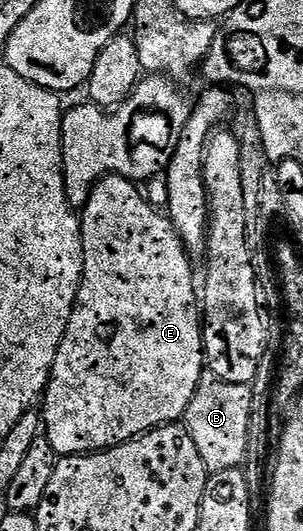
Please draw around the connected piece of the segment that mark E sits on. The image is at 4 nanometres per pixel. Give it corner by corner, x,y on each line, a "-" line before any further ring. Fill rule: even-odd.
103,176
102,179
92,187
92,192
88,196
82,211
79,213
80,217
80,237
82,238
82,250
84,251
84,269
82,270
82,278
80,279
80,289
76,295
76,301
72,307
70,314
70,322
66,326
66,334
62,338
62,342
58,346
58,354
54,358
54,366
52,373
48,379
48,386
44,389
42,397
42,432
43,435
50,442
50,446
55,450
57,457
61,456
82,456
90,452
99,452
106,448
114,448
117,444
124,444
128,440
134,440
144,435
145,432
152,431
153,428
163,428
165,424
177,423
187,413
190,402
194,398
194,394
200,385
201,376
206,372
206,361
204,359
204,330
202,327
202,304
198,299
198,280
192,277
192,264
188,252
184,248
184,244
180,240
180,235
176,233
175,226
172,221
168,219
163,211
160,212
139,192
137,185
133,181
126,179
124,176

